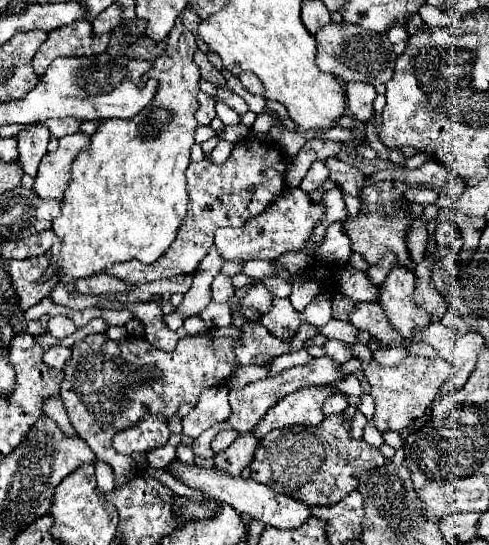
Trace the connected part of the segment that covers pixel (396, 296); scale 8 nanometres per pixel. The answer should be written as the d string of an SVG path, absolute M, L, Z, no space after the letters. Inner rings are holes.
M392 265L388 277L380 285L380 307L406 339L414 337L418 329L430 323L430 315L424 309L416 307L412 299L416 287L414 279L414 269Z

